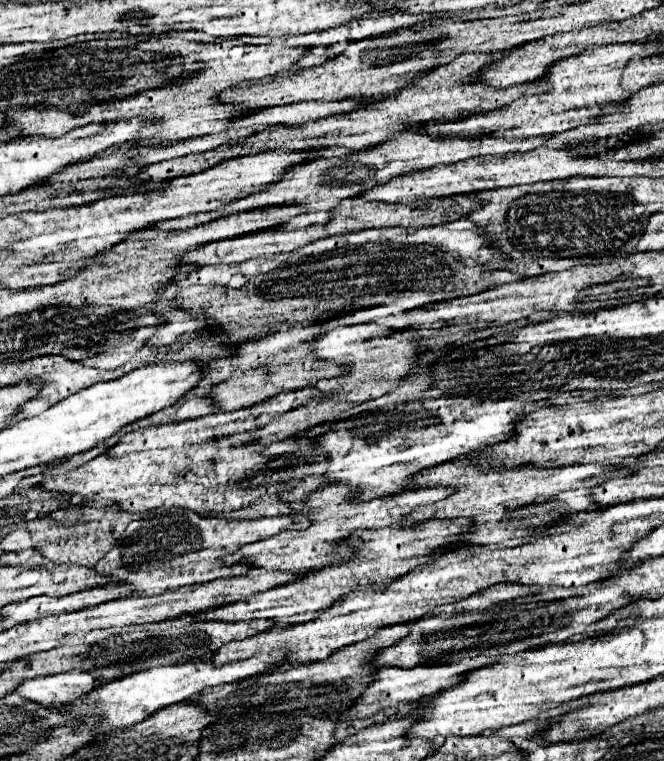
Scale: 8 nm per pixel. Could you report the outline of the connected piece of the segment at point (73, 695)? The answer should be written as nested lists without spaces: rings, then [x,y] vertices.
[[[67,671],[57,675],[41,675],[33,679],[25,679],[15,687],[15,693],[35,701],[39,705],[63,705],[77,699],[83,693],[89,693],[97,685],[97,677],[87,671]]]

